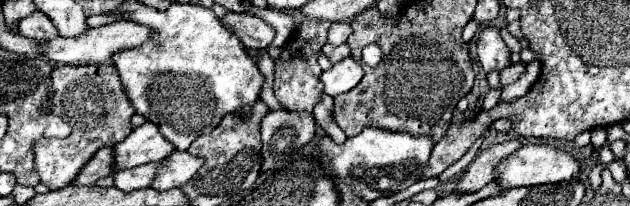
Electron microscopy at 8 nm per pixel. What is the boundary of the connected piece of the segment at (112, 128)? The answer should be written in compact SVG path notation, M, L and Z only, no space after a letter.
M80 64L54 68L48 104L42 108L58 114L72 128L68 138L42 138L32 146L34 168L40 176L40 182L50 190L66 188L96 150L104 146L116 146L132 132L130 118L134 108L124 92L122 82L118 80L118 70L114 64Z

